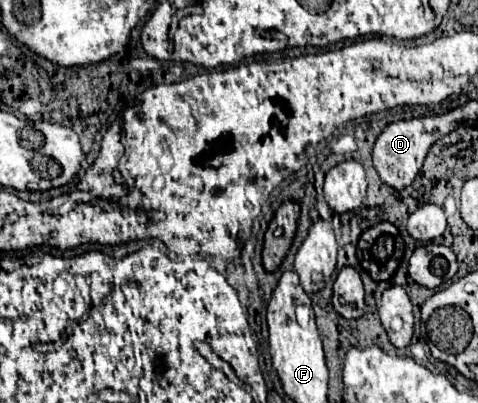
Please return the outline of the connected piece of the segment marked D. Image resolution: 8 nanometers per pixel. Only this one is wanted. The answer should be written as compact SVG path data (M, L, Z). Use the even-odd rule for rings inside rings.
M460 107L452 109L448 113L436 115L436 117L418 117L418 119L402 119L402 121L394 121L388 123L384 127L384 131L378 135L376 143L374 143L374 167L378 171L378 175L382 177L382 181L394 189L402 189L406 185L410 185L414 181L414 177L418 175L424 157L430 149L430 145L434 141L438 141L442 135L448 135L452 129L456 129L460 125Z

